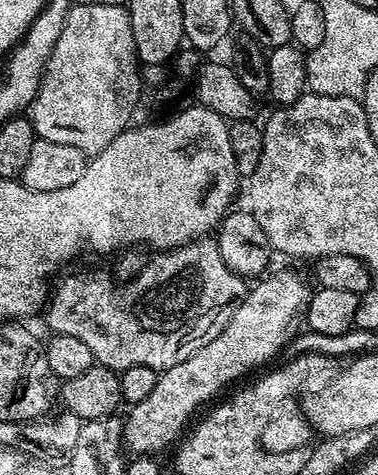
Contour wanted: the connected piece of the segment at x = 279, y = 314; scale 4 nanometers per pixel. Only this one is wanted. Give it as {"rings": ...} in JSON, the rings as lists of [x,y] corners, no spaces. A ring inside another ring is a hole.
{"rings":[[[295,272],[269,275],[264,275],[258,281],[260,284],[248,291],[233,318],[229,318],[227,325],[205,347],[193,353],[188,360],[177,360],[172,368],[160,375],[149,398],[130,405],[128,412],[131,413],[123,420],[123,443],[128,453],[159,454],[155,452],[169,447],[171,443],[174,445],[184,435],[187,419],[210,396],[217,395],[238,376],[273,359],[294,338],[295,327],[301,324],[312,289],[307,288],[306,282]]]}

